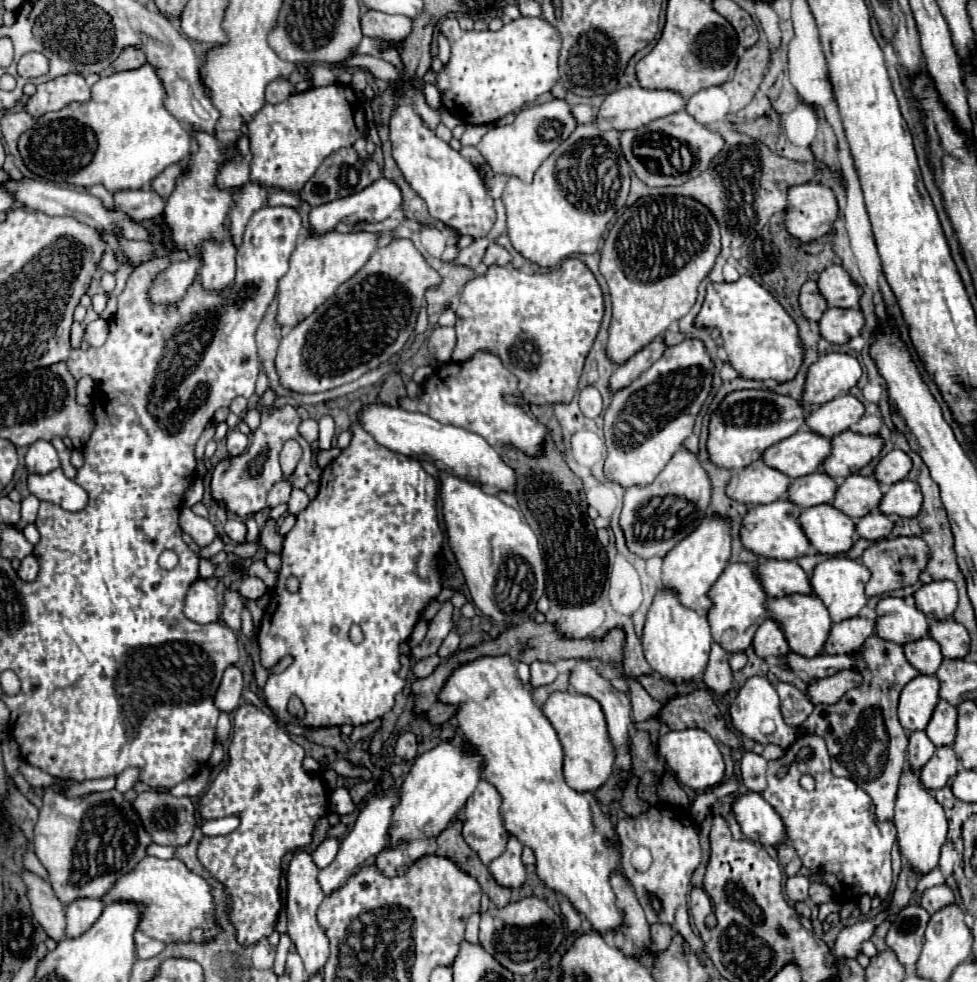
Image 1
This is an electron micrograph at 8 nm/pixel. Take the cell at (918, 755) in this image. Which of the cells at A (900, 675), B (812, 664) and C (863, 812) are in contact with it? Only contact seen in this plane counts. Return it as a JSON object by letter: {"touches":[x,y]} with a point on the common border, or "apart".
{"A":{"touches":[907,746]},"B":"apart","C":"apart"}

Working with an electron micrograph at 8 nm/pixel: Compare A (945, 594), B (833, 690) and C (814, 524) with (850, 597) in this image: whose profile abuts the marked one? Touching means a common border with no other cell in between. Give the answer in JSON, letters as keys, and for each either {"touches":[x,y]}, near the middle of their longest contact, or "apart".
{"A":"apart","B":"apart","C":{"touches":[834,555]}}

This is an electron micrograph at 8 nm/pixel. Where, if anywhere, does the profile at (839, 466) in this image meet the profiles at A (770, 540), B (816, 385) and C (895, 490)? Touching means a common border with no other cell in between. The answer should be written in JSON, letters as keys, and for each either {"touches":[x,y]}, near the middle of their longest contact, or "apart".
{"A":"apart","B":"apart","C":"apart"}

